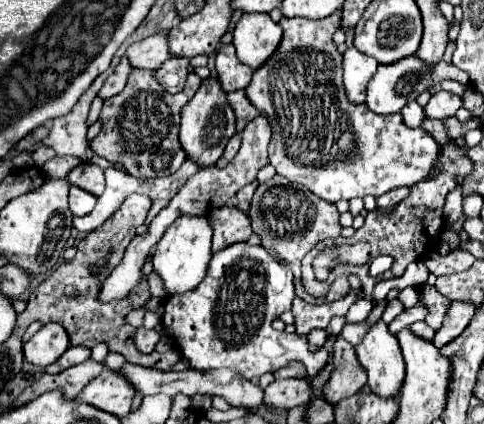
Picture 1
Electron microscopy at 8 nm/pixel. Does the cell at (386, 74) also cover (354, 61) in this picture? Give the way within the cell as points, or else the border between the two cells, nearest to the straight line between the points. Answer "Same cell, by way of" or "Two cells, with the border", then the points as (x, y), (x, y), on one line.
Two cells, with the border (364, 104), (366, 99), (367, 83), (370, 82), (372, 76), (375, 76), (375, 73), (377, 72), (377, 67), (379, 67), (379, 65)

